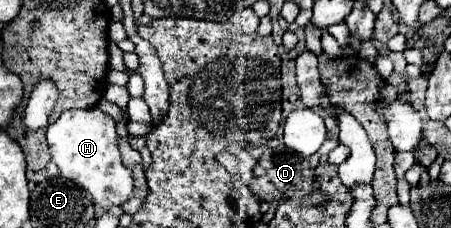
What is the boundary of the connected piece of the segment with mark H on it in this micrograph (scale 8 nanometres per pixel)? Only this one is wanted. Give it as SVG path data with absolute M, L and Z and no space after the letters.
M97 106L85 110L67 110L47 128L51 158L59 166L61 174L83 186L93 196L93 202L103 210L109 210L113 204L123 204L133 194L131 170L121 164L117 138L115 120L103 114Z

